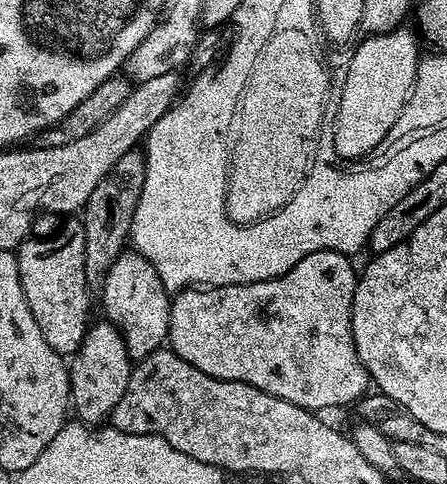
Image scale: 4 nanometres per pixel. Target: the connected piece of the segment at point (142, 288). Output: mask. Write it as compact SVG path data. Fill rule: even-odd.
M122 252L111 264L111 268L105 273L103 284L99 287L101 302L105 305L104 317L117 327L121 334L121 339L125 342L125 347L130 359L140 360L151 356L151 352L162 349L166 345L169 337L169 303L171 301L170 291L165 289L163 280L155 272L155 268L142 254L136 252Z

